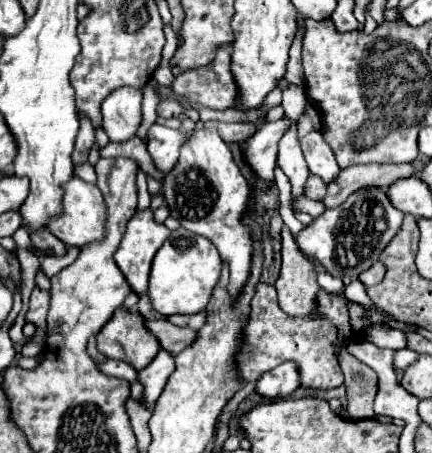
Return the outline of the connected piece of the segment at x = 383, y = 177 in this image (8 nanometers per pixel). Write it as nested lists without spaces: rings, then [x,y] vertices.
[[[353,165],[339,171],[337,179],[327,185],[327,195],[321,199],[325,207],[337,207],[349,193],[363,189],[365,185],[381,185],[387,189],[393,181],[413,175],[413,165]]]

